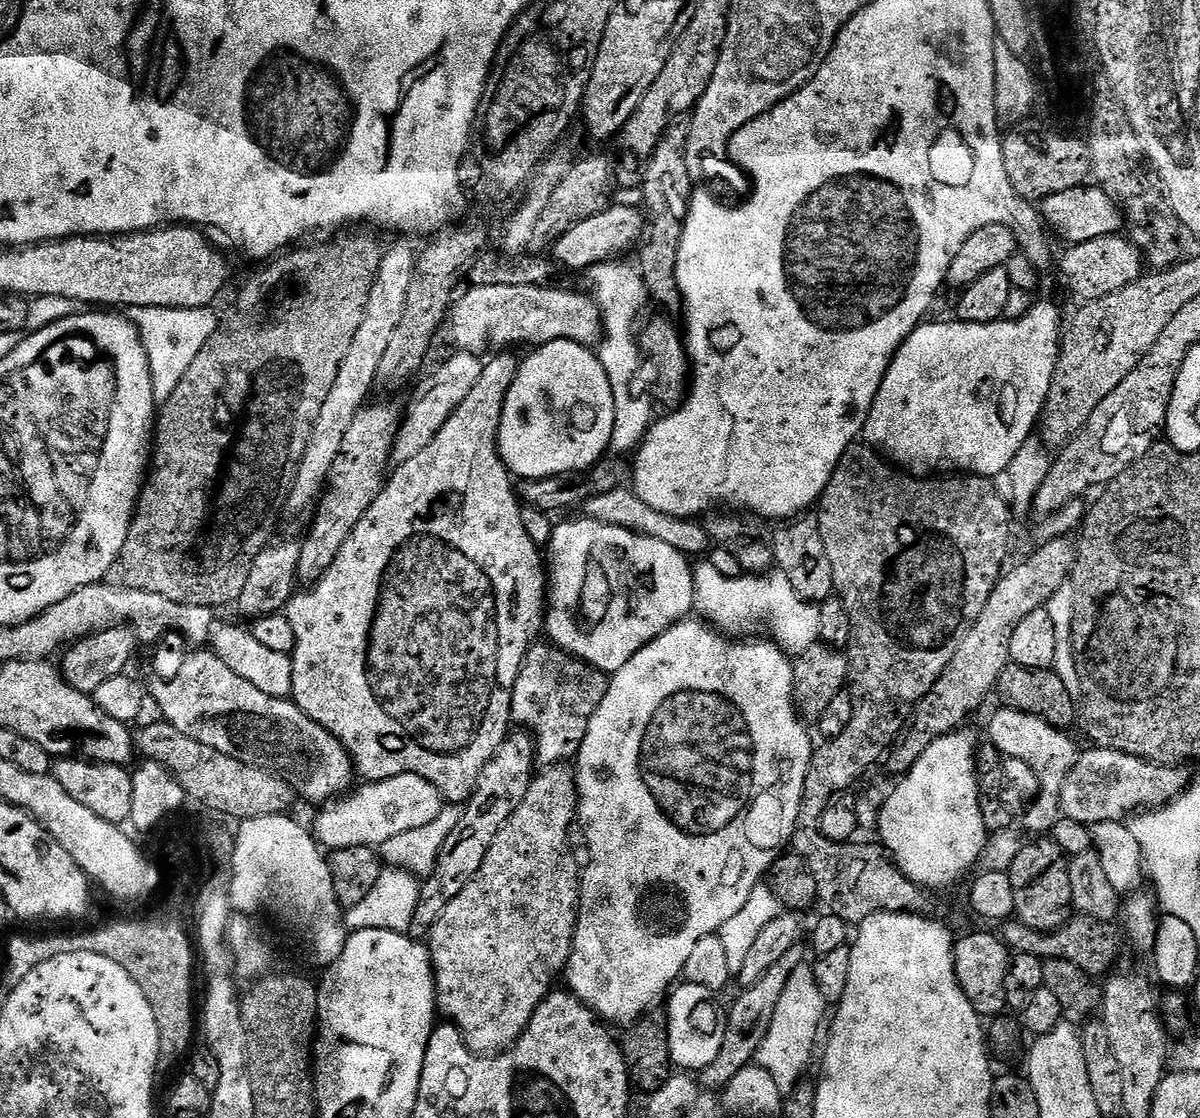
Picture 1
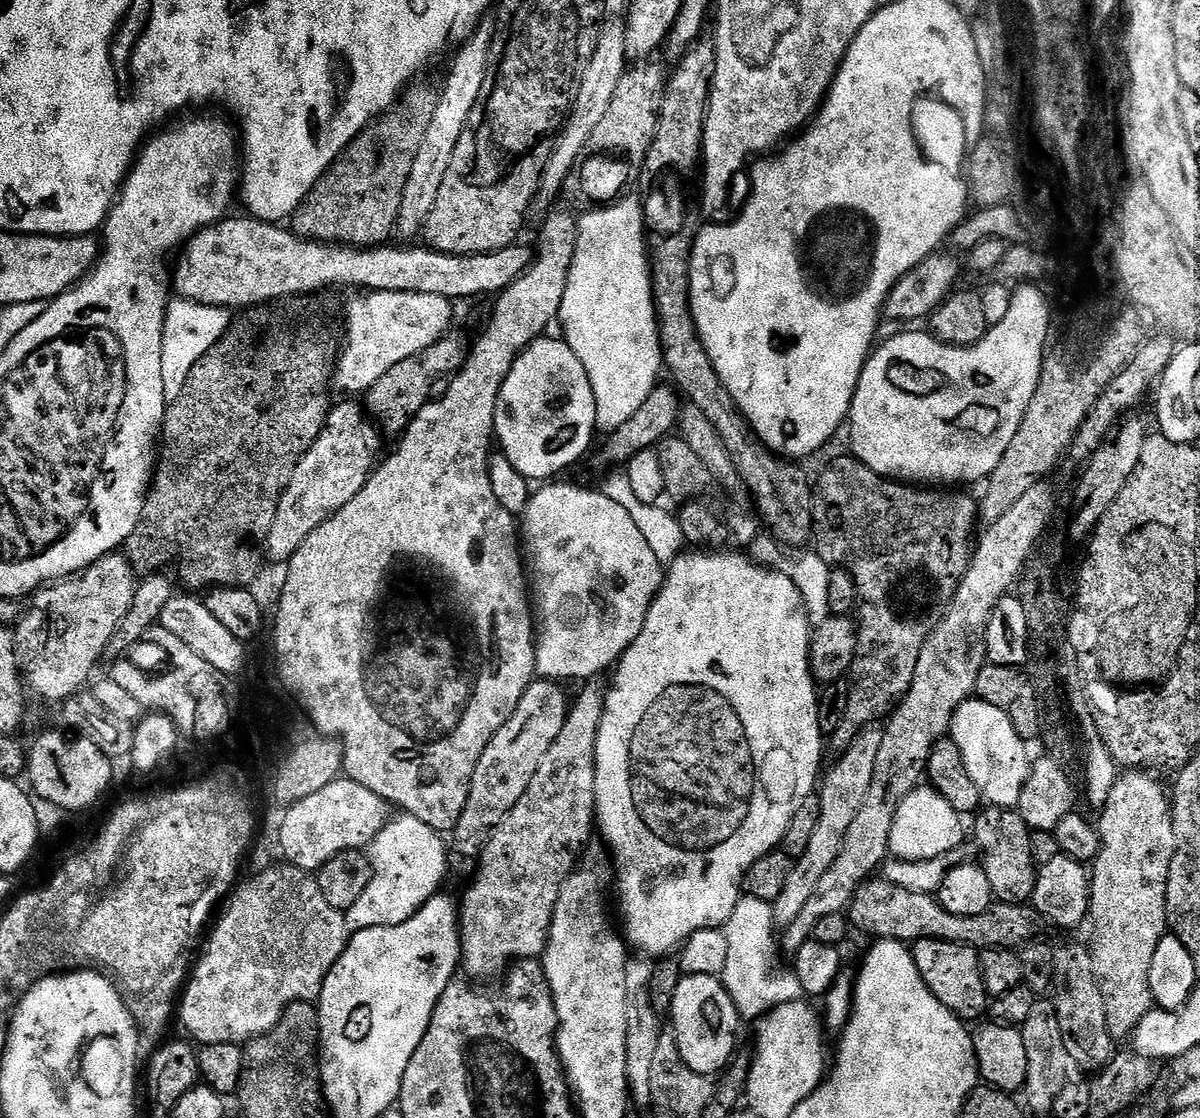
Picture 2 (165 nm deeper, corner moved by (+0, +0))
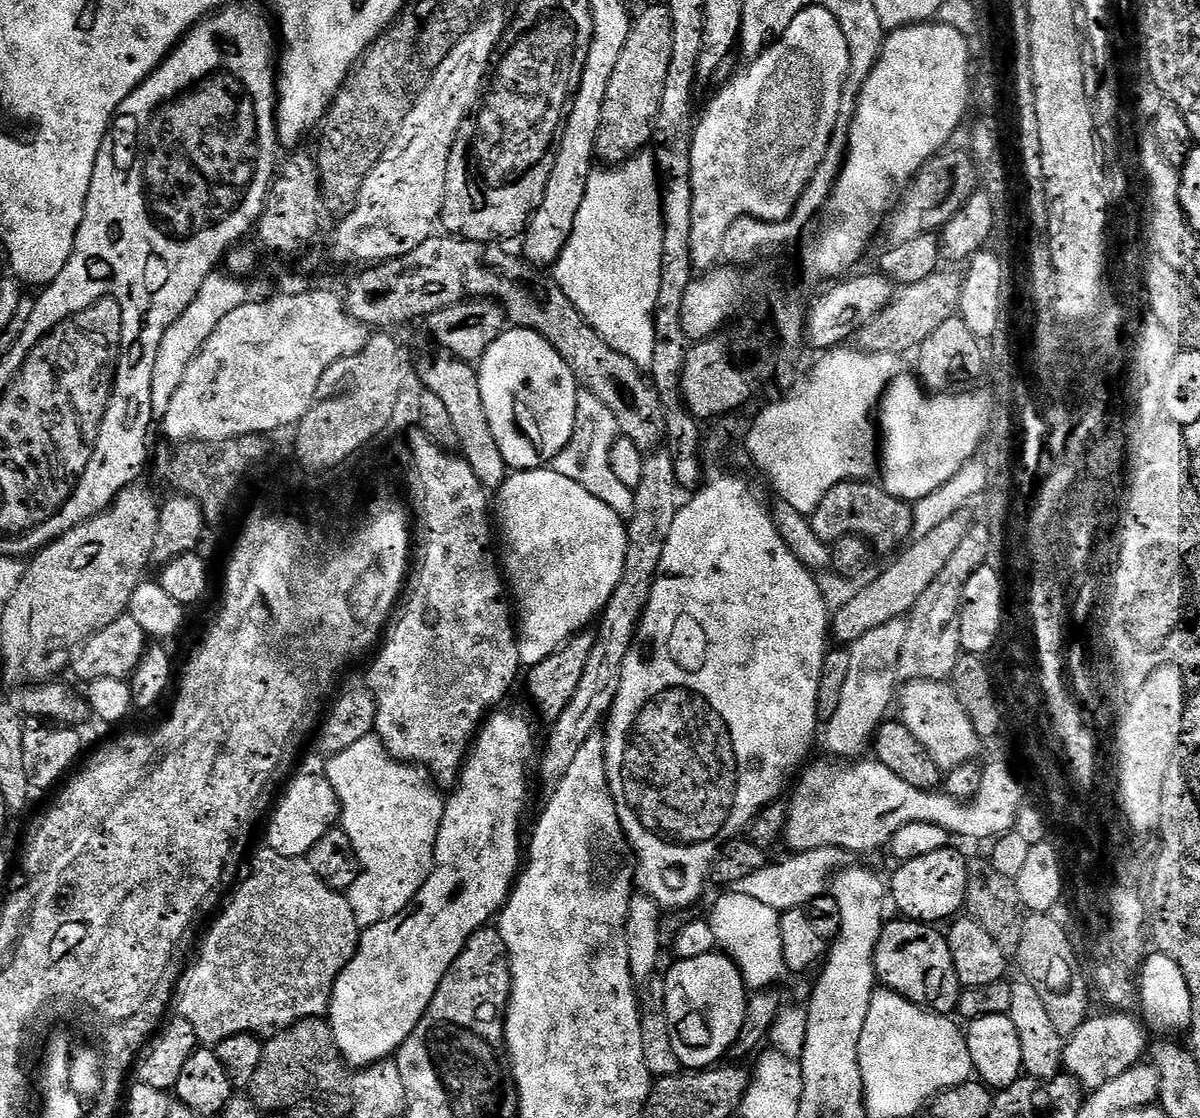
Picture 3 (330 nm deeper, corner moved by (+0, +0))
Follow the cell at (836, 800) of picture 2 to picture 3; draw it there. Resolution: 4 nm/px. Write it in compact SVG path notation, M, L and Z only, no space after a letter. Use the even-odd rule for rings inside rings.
M907 619L891 620L886 622L886 626L880 626L878 630L870 630L870 634L866 634L847 649L850 654L850 675L846 678L844 689L842 689L842 698L838 701L838 714L834 714L834 718L828 720L822 728L822 740L824 736L824 744L828 747L829 757L841 756L841 761L856 762L865 755L863 752L867 748L869 751L873 747L876 731L879 730L881 724L889 719L888 711L891 708L893 711L894 701L898 696L896 680L898 681L900 655L902 646L906 642L907 633Z

